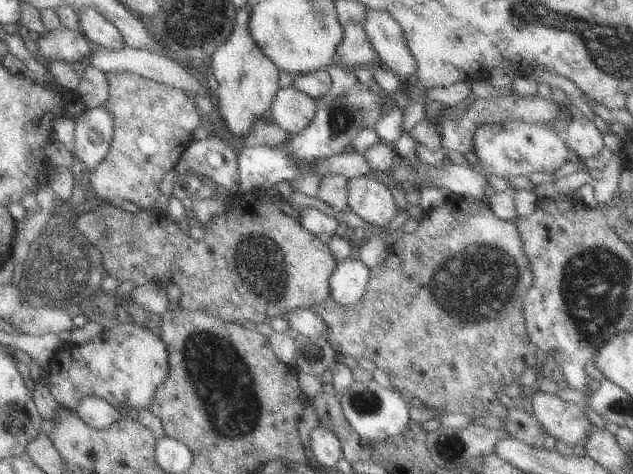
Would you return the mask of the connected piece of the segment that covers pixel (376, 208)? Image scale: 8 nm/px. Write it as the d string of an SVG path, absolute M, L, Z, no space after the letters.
M374 176L350 179L347 204L365 224L377 228L386 228L398 210L390 184L385 179Z

